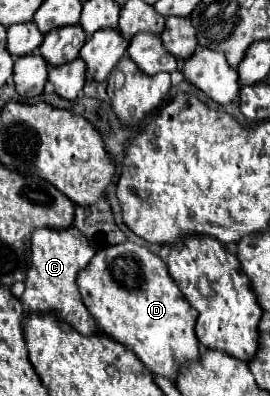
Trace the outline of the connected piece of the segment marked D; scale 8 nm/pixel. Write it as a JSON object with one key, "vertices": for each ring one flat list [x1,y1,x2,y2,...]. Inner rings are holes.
{"vertices":[[131,241,111,245,109,249,99,249,89,261,89,265,77,273,77,287,85,307,93,313,97,325,115,341,131,349,151,373,175,379,181,363,199,359,199,341,195,337,197,311,185,301,181,289,177,289,177,283,173,283,173,279,169,277,165,261,151,253,149,249,135,245]]}

